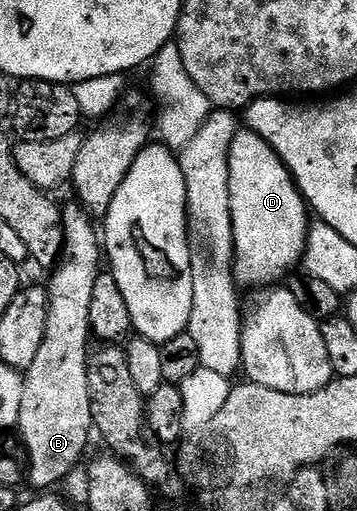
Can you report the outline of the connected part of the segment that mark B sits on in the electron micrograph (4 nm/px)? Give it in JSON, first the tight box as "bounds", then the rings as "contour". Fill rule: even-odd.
{"bounds":[17,204,101,492],"contour":[[[79,204],[73,206],[62,207],[63,211],[63,256],[61,261],[50,271],[51,282],[46,283],[47,299],[49,300],[49,320],[45,324],[45,340],[41,340],[41,348],[37,352],[37,356],[33,360],[33,364],[29,364],[29,368],[23,374],[23,391],[21,392],[21,412],[19,413],[19,425],[17,433],[23,437],[23,446],[27,449],[27,462],[25,466],[25,478],[28,483],[32,482],[36,486],[36,491],[47,492],[50,486],[58,484],[62,478],[67,478],[71,474],[71,469],[78,464],[83,458],[83,453],[87,450],[87,441],[90,440],[91,434],[93,435],[93,427],[91,425],[91,397],[89,396],[89,376],[87,375],[87,356],[89,353],[89,345],[87,341],[92,341],[93,335],[91,333],[90,324],[90,305],[92,303],[93,286],[101,273],[99,267],[99,258],[101,262],[101,234],[94,226],[91,214]]]}

